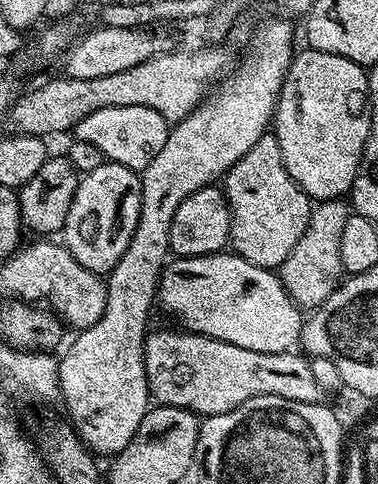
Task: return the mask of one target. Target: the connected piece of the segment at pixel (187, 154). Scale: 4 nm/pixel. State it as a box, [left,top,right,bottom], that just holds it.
[59,16,294,455]

